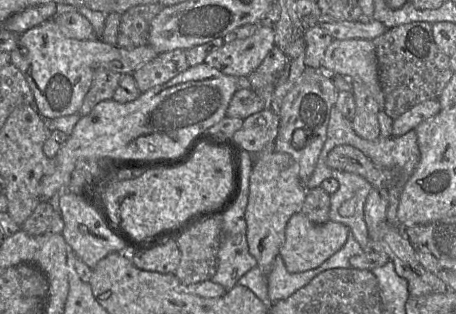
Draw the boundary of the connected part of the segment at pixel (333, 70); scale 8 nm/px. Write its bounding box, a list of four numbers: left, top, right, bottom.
[321,39,385,109]

